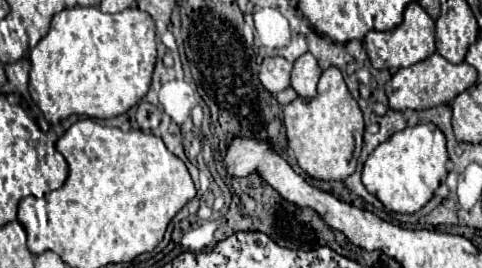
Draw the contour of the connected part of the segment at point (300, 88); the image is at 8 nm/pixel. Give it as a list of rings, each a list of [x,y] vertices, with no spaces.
[[[312,53],[300,55],[294,61],[294,69],[292,69],[294,91],[304,99],[312,99],[316,95],[316,85],[318,85],[320,73],[322,73],[322,69],[318,67],[318,61],[314,59]]]

